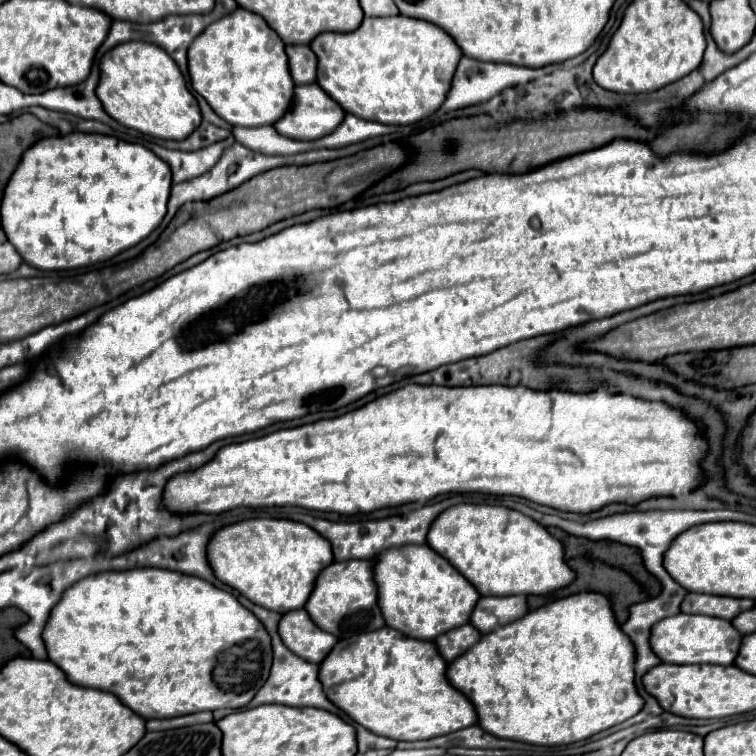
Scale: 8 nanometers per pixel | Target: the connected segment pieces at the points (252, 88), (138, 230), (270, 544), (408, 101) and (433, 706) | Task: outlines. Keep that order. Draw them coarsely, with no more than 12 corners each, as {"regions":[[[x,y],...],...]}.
{"regions":[[[244,8],[188,48],[192,88],[230,126],[272,126],[294,82]],[[72,132],[24,152],[4,232],[74,270],[136,246],[172,174],[140,144]],[[302,522],[218,530],[218,580],[286,614],[306,606],[332,544]],[[364,18],[310,44],[348,114],[416,124],[460,46],[436,24]],[[340,640],[326,696],[394,740],[478,724],[434,642]]]}

